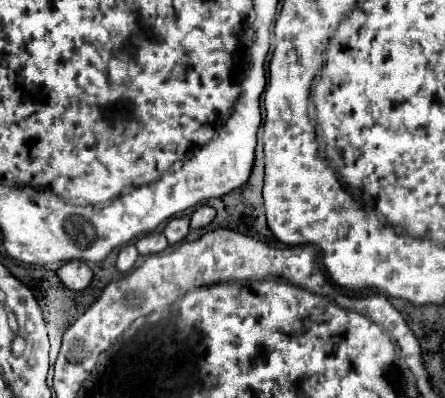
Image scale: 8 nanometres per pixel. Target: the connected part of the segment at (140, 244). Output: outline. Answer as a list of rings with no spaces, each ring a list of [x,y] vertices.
[[[147,233],[147,235],[143,235],[143,237],[135,243],[135,247],[137,247],[137,251],[139,251],[141,255],[151,255],[151,253],[161,253],[161,251],[165,251],[165,249],[169,247],[169,243],[167,243],[167,239],[165,239],[163,233]]]

